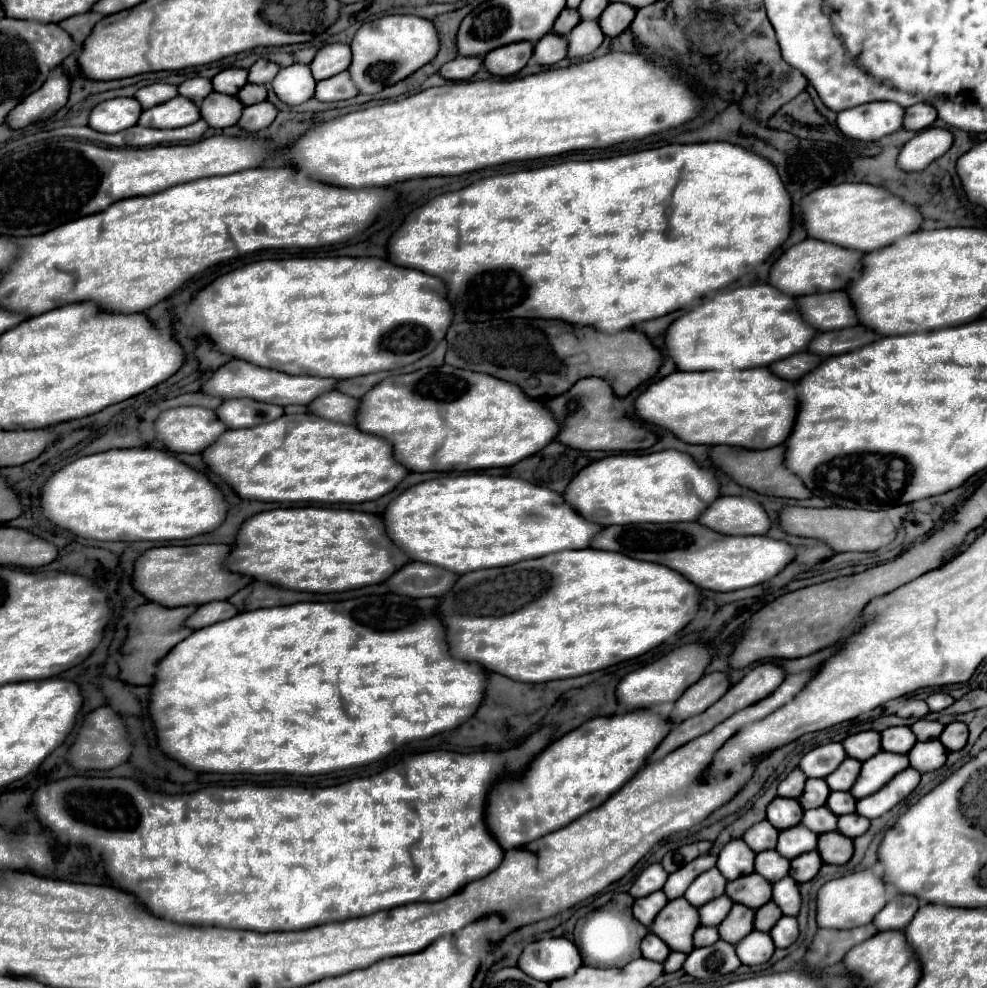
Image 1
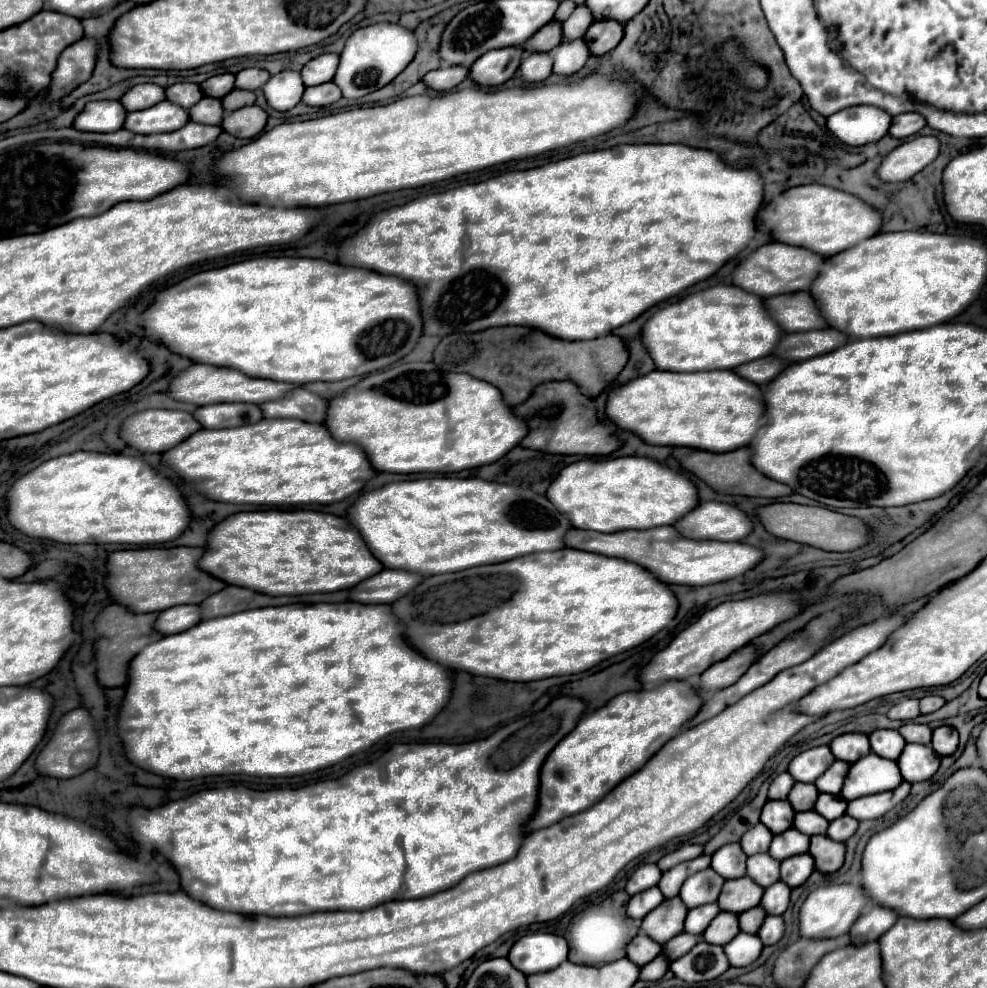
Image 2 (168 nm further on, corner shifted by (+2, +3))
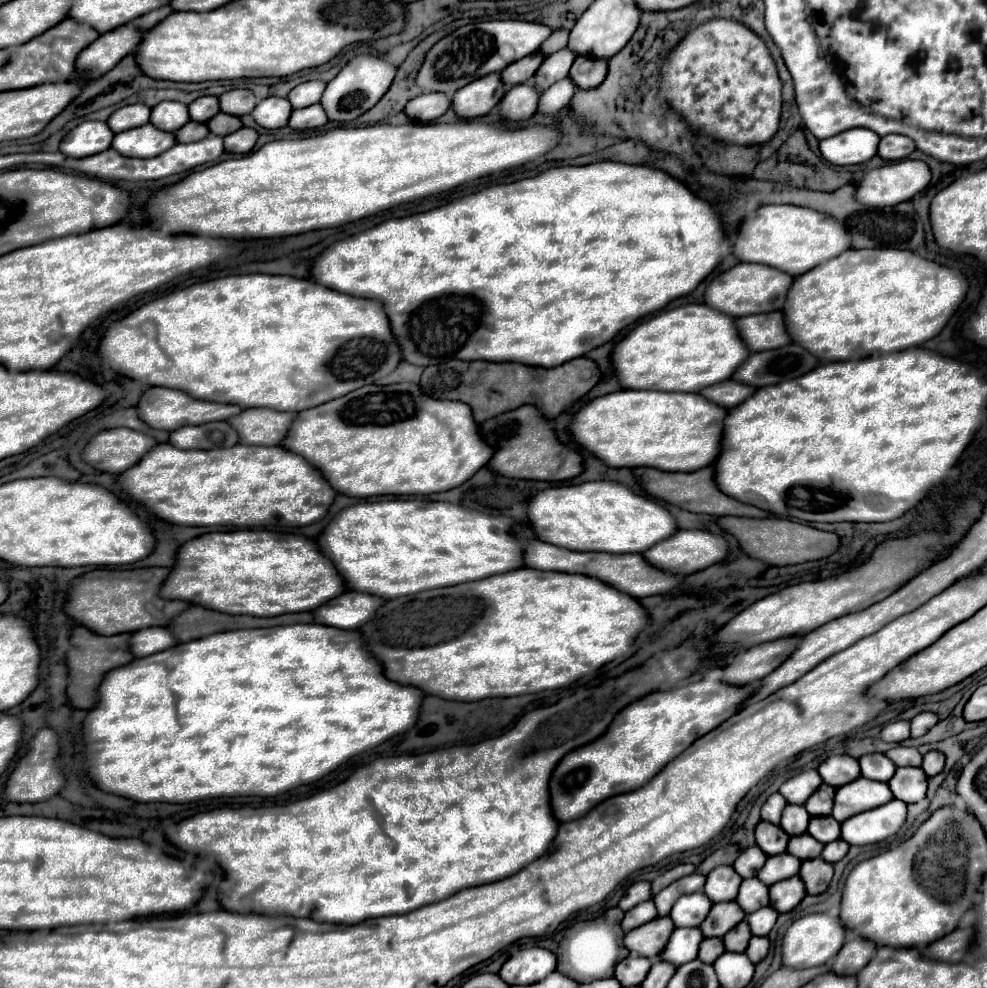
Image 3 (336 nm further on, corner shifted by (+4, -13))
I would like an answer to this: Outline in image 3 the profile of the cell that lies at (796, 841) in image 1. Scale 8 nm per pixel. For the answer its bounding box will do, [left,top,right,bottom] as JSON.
[758,852,800,886]

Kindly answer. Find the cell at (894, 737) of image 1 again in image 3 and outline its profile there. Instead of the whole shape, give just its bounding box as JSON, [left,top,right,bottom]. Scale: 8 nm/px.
[858,754,896,782]

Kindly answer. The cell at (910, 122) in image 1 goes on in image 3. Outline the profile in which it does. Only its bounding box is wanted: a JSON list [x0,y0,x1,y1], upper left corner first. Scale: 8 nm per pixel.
[878,134,916,160]

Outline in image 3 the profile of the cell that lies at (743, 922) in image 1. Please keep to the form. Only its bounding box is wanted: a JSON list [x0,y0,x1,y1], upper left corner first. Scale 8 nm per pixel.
[698,938,724,964]

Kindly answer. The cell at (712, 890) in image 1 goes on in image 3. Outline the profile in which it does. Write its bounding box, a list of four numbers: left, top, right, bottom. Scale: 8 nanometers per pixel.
[670,892,712,928]

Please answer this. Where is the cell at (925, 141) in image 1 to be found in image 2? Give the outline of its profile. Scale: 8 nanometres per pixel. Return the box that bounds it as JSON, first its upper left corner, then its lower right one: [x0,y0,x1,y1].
[878,136,940,182]

